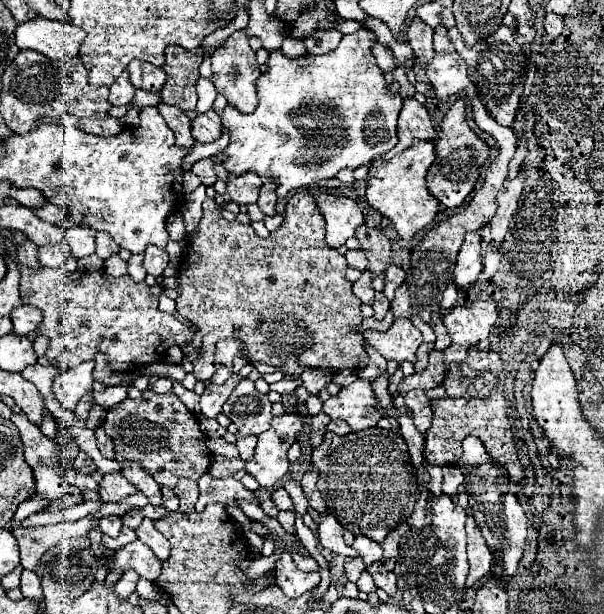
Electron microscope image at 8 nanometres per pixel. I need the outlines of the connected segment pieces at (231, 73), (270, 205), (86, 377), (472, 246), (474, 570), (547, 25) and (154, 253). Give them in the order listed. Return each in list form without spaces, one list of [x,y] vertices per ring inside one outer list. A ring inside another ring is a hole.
[[[237,30],[229,36],[229,40],[225,42],[223,48],[219,48],[213,58],[211,58],[211,82],[215,84],[217,92],[223,94],[227,98],[227,104],[237,108],[243,114],[251,114],[257,108],[257,90],[255,90],[255,82],[261,76],[259,64],[255,60],[255,52],[249,48],[249,40],[245,36],[245,30]]]
[[[265,182],[261,186],[261,192],[259,192],[259,200],[257,200],[259,208],[267,214],[267,216],[275,216],[275,204],[277,204],[277,194],[275,194],[275,184],[271,182]]]
[[[83,362],[75,368],[61,372],[53,382],[53,392],[65,410],[75,410],[77,402],[83,394],[87,394],[93,386],[93,368],[95,362]]]
[[[471,232],[465,236],[465,242],[457,256],[457,268],[455,268],[455,284],[459,288],[471,286],[477,280],[479,272],[483,270],[481,242],[483,238],[477,232]]]
[[[467,518],[467,556],[469,556],[469,576],[467,576],[467,586],[473,586],[479,582],[485,574],[491,572],[493,566],[493,554],[485,544],[485,538],[479,532],[479,526],[473,518]]]
[[[547,12],[545,14],[545,19],[543,22],[544,29],[546,33],[553,39],[561,35],[564,26],[564,19],[558,14],[553,14],[553,12]]]
[[[151,246],[145,250],[145,260],[143,260],[143,266],[147,270],[147,274],[153,274],[153,276],[159,276],[163,274],[163,270],[167,268],[169,264],[169,256],[163,248],[157,248],[157,246]]]

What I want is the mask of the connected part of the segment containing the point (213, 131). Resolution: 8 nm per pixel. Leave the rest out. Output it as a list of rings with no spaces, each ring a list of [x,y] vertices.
[[[209,110],[205,114],[197,114],[197,118],[193,120],[193,138],[195,142],[213,142],[221,136],[221,118],[215,110]]]

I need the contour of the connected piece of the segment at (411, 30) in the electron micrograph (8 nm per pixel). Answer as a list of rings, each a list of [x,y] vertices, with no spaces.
[[[413,18],[409,28],[407,28],[407,42],[413,48],[415,56],[423,64],[431,62],[431,56],[433,56],[433,28],[429,28],[423,20]]]

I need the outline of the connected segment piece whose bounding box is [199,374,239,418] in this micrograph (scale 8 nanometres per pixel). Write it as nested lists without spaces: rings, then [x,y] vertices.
[[[233,374],[231,380],[227,380],[227,384],[209,384],[205,386],[205,392],[201,394],[201,414],[207,418],[215,418],[217,414],[221,414],[221,404],[229,398],[229,394],[233,392],[235,384],[239,382],[239,375]]]

